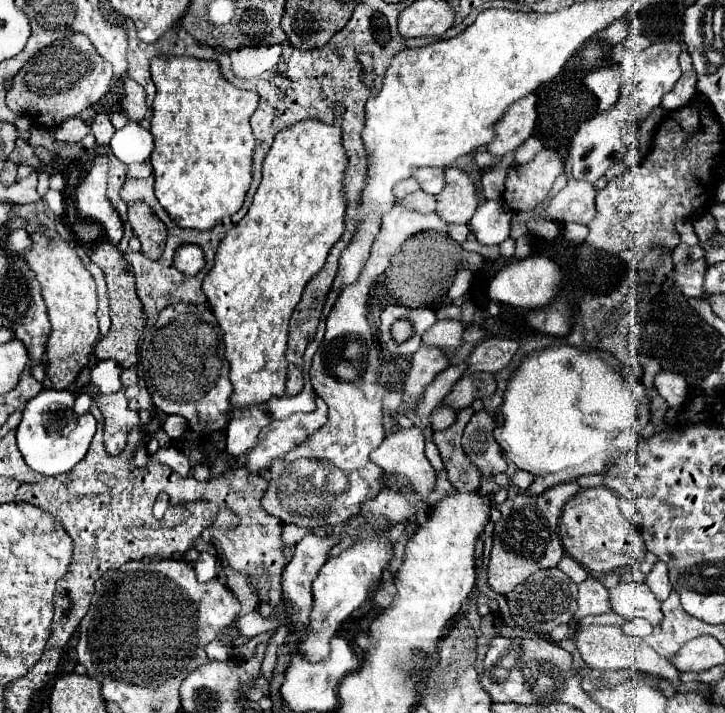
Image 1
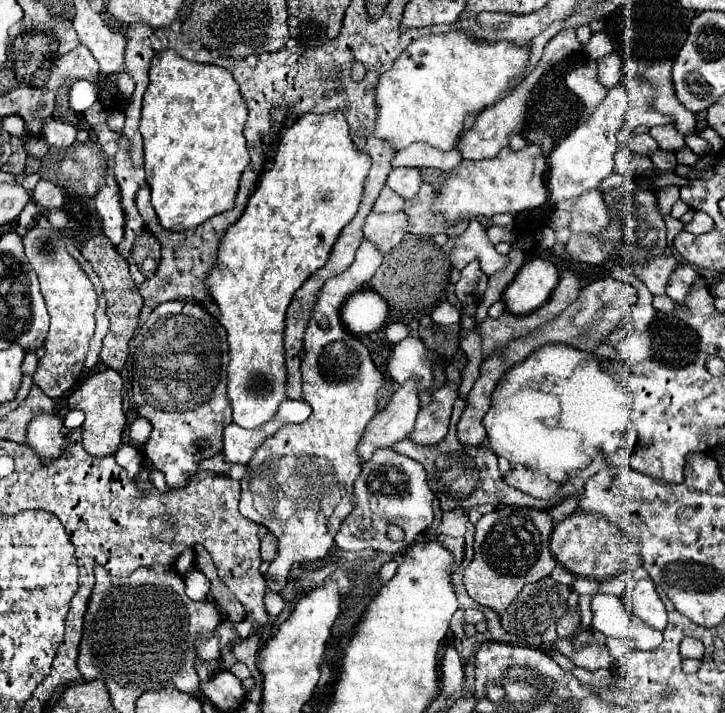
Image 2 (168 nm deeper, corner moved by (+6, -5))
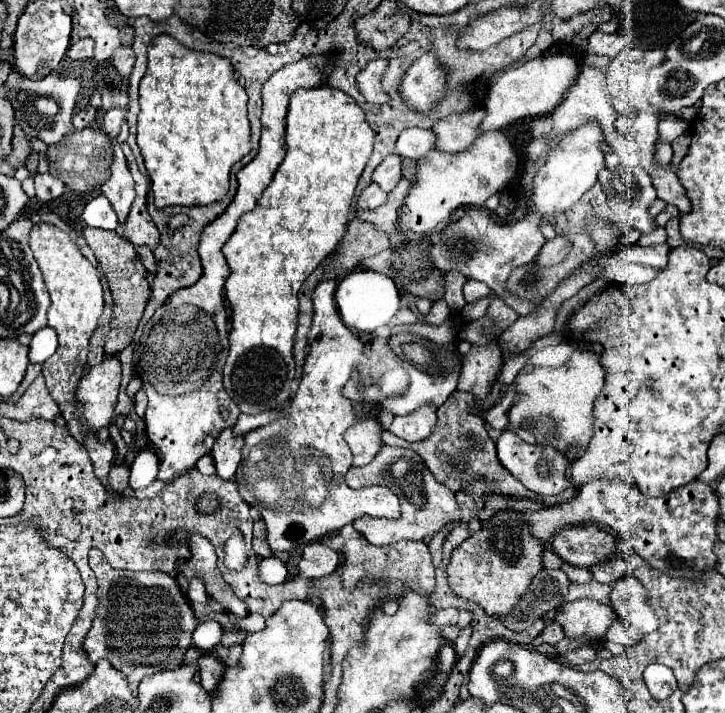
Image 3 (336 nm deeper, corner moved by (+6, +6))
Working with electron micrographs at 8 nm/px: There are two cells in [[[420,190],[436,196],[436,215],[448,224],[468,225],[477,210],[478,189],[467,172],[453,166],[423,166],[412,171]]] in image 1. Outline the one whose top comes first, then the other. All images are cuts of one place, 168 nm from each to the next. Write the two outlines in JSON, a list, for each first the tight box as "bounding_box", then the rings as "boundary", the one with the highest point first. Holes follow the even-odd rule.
[{"bounding_box":[412,166,444,196],"boundary":[[[423,166],[412,171],[412,178],[419,182],[420,190],[436,196],[444,189],[444,168]]]},{"bounding_box":[436,168,479,225],"boundary":[[[444,168],[444,189],[436,195],[436,215],[448,224],[468,225],[479,205],[477,193],[467,172]]]}]

